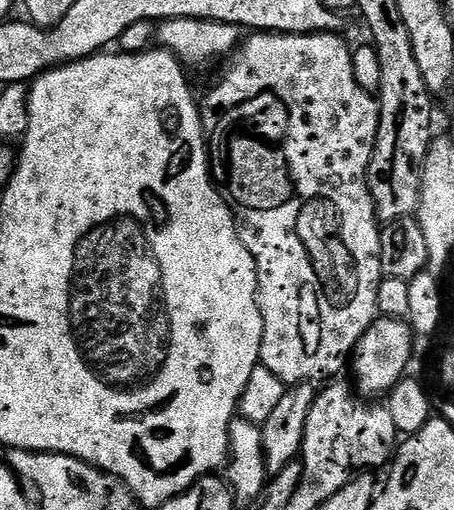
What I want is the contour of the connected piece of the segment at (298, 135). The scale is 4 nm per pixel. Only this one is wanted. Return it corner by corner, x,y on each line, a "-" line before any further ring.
312,32
308,36
286,36
283,34
252,34
248,41
245,39
239,45
238,51
231,57
232,65
224,72
224,81
220,88
224,92
212,92
202,100
202,116
205,121
220,120
220,112
228,112
228,108
236,108
240,100
248,100
248,96
256,96
260,88
268,88
264,80
304,80
304,96
312,96
311,108
316,108
316,100
324,96
324,112
309,112
303,115
303,120
296,120
296,104
292,104
290,123
292,123
292,140
288,140
288,148
284,152
268,152
268,148
260,148
260,144
252,144
252,140
240,140
240,144
232,144
232,156
228,156
228,168
220,168
220,177
215,183
222,189
222,195
228,201
232,216
236,220
236,227
240,229
240,237
250,250
258,270
258,286
260,287
260,313
264,323
262,334
262,350
260,351
260,364
270,374
278,374
278,378
286,386
293,384
306,384
320,382
323,376
336,378
341,375
344,363
349,363
354,349
366,330
378,319
376,307
378,306
378,286
382,279
380,270
380,234
381,225
376,218
376,207
372,201
372,191
368,189
368,167
374,154
376,135
380,125
380,105
377,97
362,86
358,86
358,78
354,78
352,65
353,49
343,40
343,35
330,32

